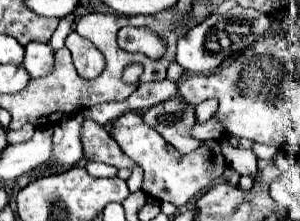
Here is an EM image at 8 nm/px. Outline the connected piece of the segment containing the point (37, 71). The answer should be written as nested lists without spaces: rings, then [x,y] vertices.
[[[31,42],[25,46],[25,60],[23,66],[29,72],[31,78],[39,78],[51,72],[51,64],[53,64],[53,50],[49,44],[41,44],[41,42]]]

